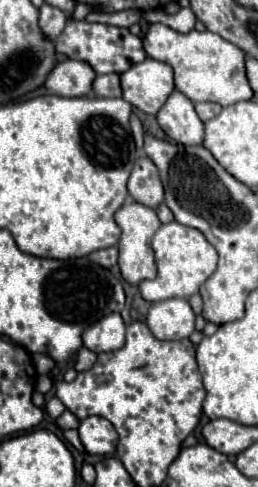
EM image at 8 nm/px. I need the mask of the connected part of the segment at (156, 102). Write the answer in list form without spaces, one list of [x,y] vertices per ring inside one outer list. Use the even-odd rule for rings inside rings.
[[[146,59],[120,75],[124,99],[144,113],[156,115],[172,95],[174,73],[168,63]]]

